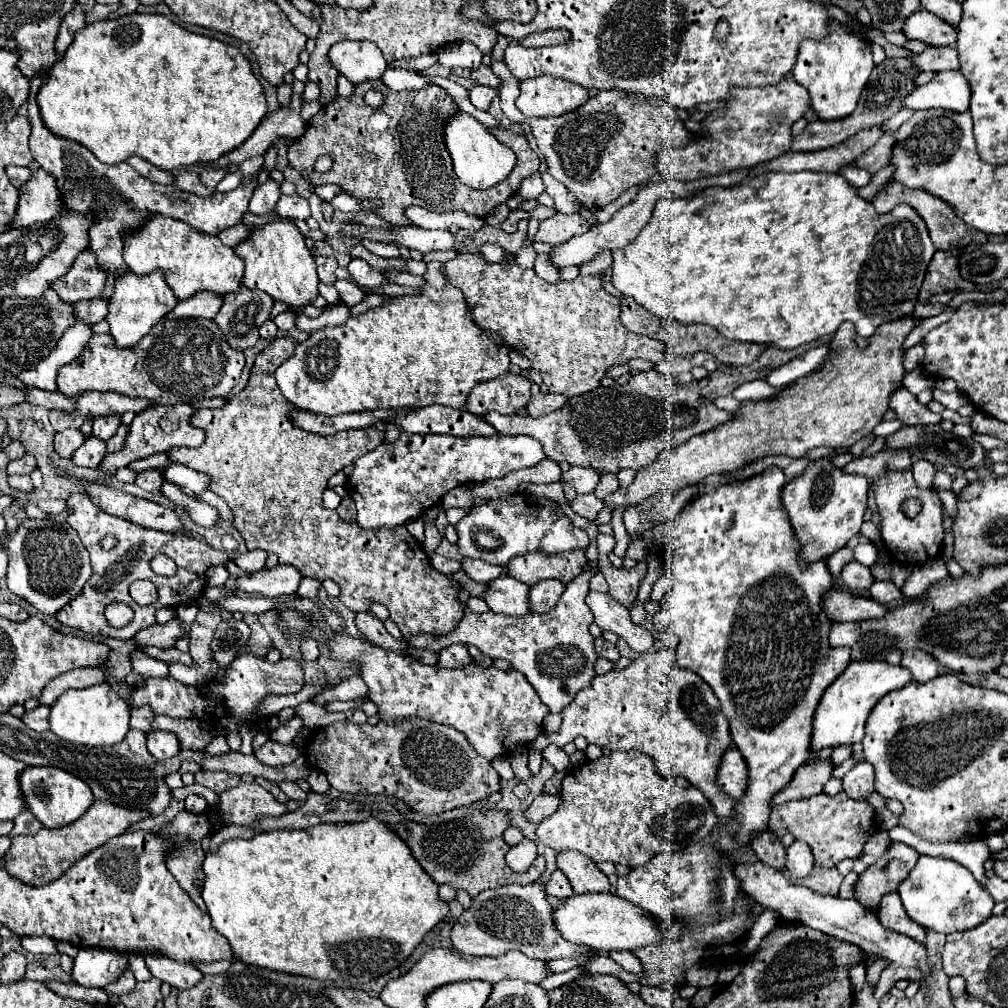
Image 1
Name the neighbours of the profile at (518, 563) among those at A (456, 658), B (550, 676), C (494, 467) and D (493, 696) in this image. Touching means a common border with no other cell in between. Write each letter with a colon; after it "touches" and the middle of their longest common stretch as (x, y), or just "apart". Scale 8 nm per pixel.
A: apart
B: touches (576, 576)
C: apart
D: apart

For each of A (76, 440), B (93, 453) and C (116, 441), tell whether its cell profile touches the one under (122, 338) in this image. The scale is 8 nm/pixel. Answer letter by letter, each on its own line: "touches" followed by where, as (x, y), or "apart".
A: apart
B: apart
C: apart

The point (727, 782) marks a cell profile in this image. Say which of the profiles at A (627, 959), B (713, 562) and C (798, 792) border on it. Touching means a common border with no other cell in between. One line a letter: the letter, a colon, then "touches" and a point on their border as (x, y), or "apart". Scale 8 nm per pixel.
A: apart
B: touches (745, 771)
C: apart

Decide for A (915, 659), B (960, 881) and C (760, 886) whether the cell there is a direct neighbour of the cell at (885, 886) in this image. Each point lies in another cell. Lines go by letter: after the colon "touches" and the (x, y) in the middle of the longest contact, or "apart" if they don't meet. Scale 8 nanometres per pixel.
A: apart
B: touches (909, 873)
C: touches (864, 907)

